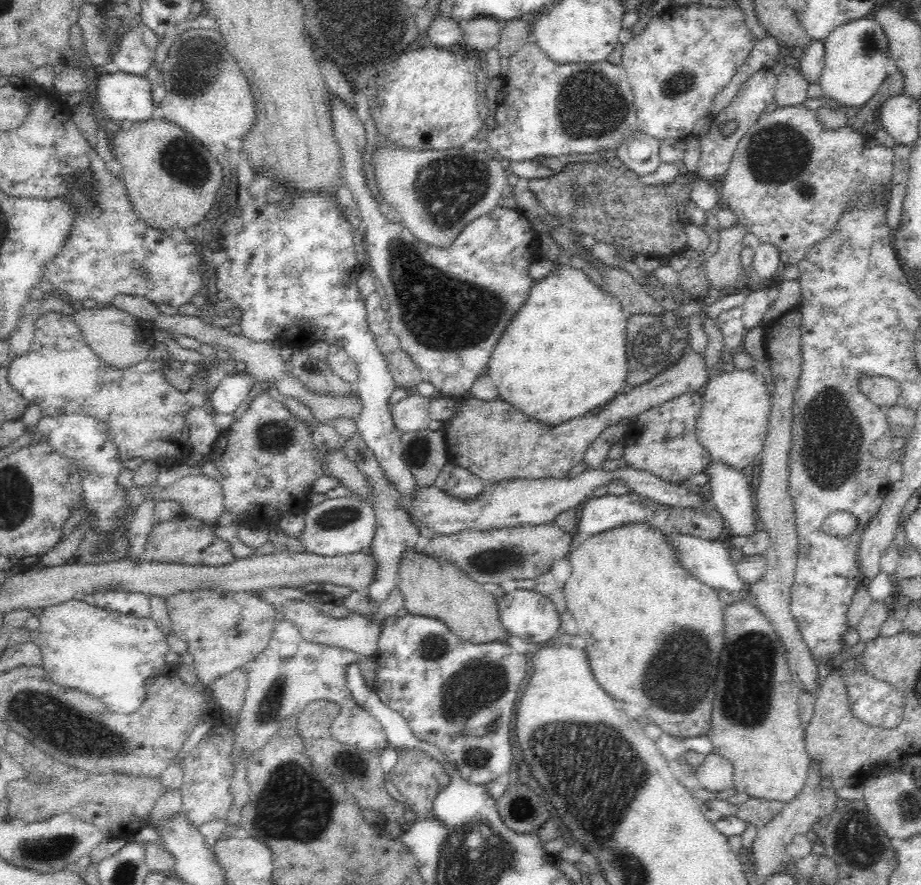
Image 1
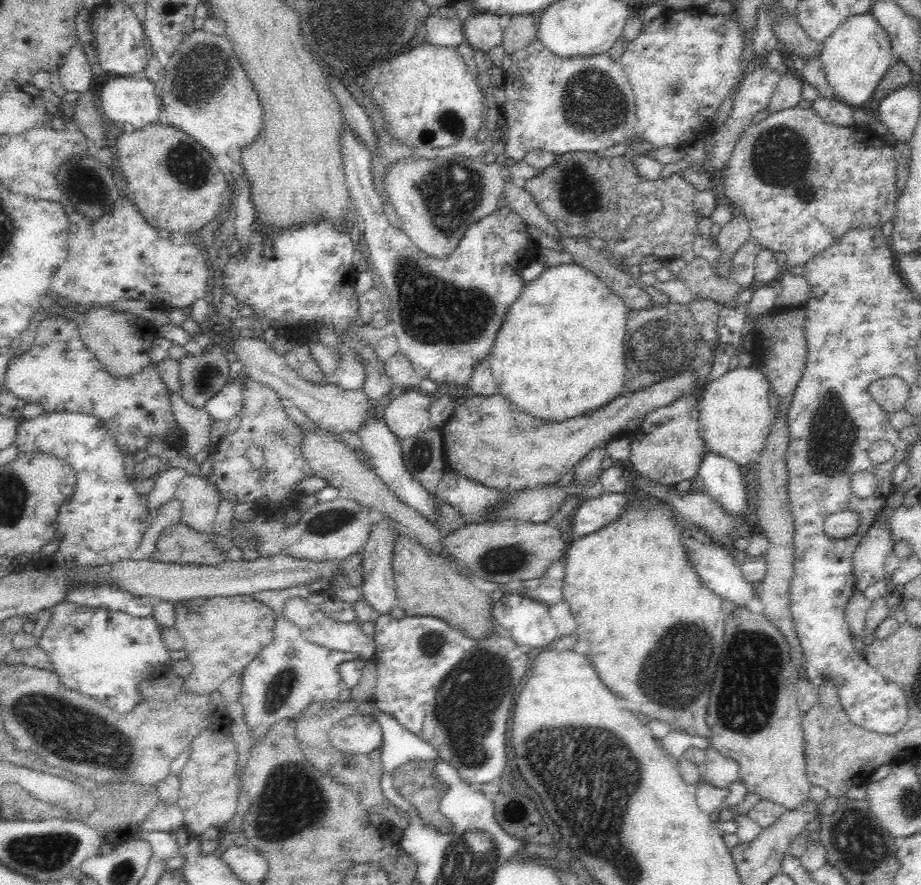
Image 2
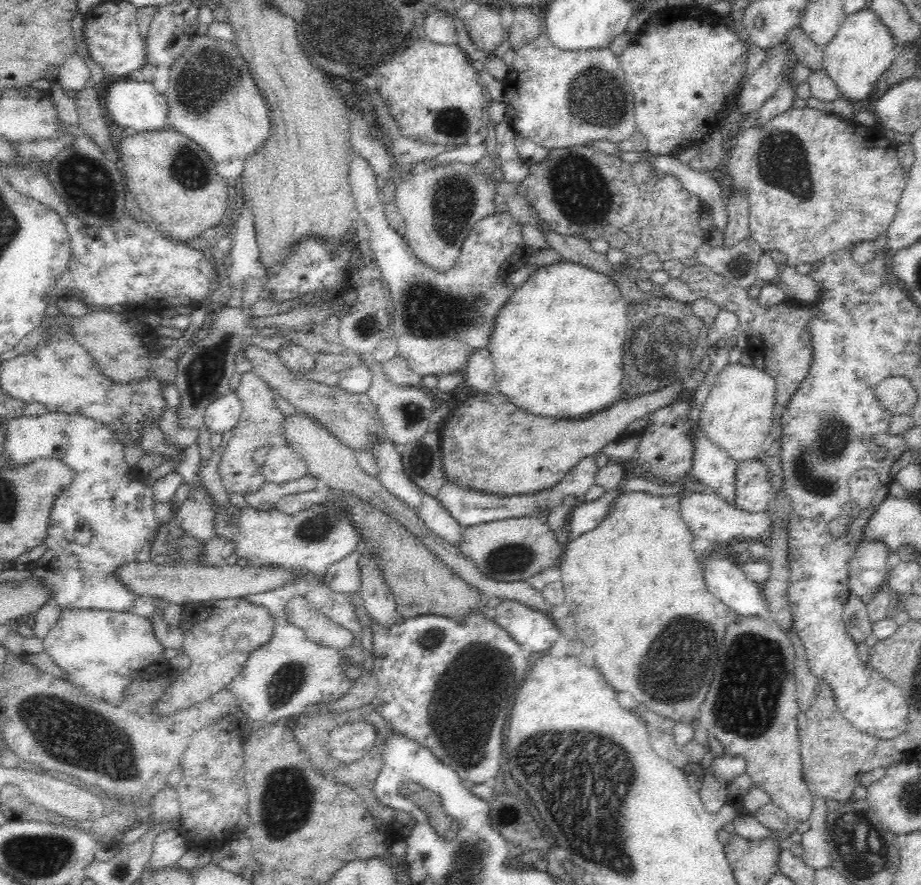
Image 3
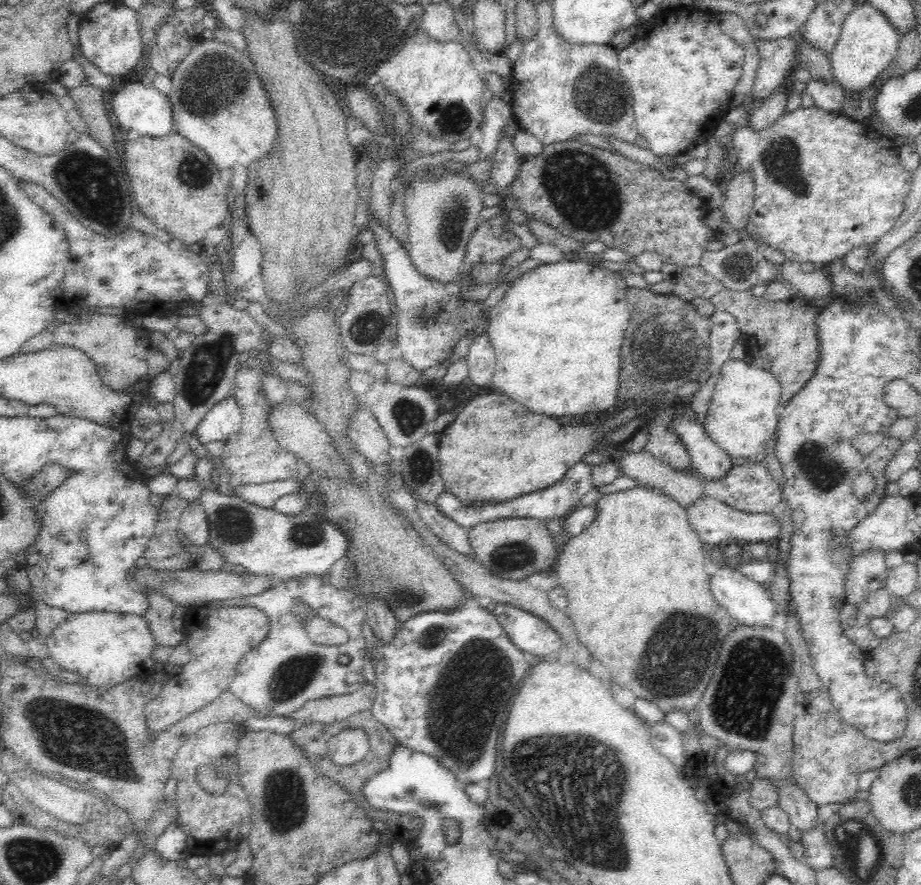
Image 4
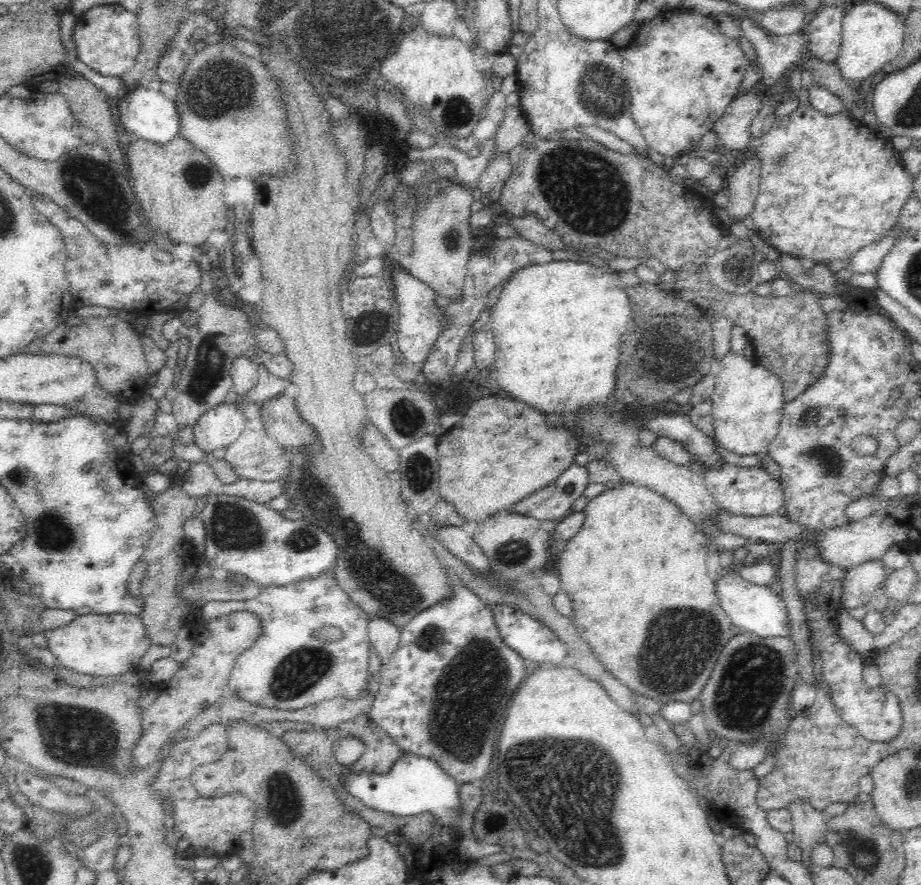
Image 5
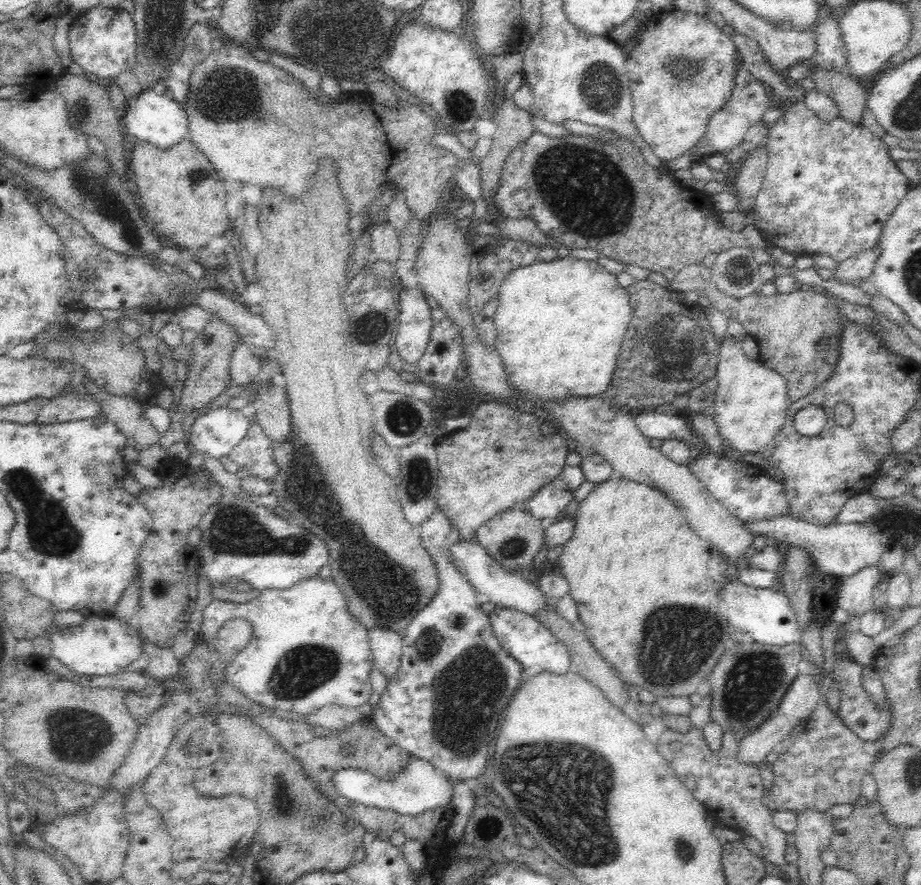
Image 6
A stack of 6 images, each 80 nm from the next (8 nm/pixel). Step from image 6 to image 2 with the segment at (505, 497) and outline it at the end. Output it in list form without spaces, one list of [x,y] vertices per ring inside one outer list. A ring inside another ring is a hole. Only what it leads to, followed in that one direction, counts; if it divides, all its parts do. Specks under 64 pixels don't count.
[[[692,366],[675,374],[668,380],[662,380],[644,390],[628,393],[614,398],[614,401],[601,406],[590,414],[569,418],[562,422],[536,418],[522,412],[514,403],[509,402],[502,394],[491,396],[474,395],[452,410],[449,419],[440,427],[443,436],[443,452],[446,466],[452,473],[468,477],[475,483],[482,484],[502,493],[513,493],[519,490],[533,489],[539,486],[558,482],[564,474],[570,472],[592,449],[624,435],[631,420],[668,406],[696,388],[696,376]]]

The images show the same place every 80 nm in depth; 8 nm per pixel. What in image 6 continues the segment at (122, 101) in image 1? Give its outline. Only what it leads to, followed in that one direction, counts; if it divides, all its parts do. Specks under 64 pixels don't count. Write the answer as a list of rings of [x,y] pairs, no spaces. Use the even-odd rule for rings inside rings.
[[[152,88],[141,92],[134,100],[130,100],[125,104],[124,117],[122,118],[122,125],[125,134],[130,136],[130,140],[140,140],[159,149],[169,149],[177,145],[181,140],[188,138],[189,128],[186,111],[182,105],[158,96]]]

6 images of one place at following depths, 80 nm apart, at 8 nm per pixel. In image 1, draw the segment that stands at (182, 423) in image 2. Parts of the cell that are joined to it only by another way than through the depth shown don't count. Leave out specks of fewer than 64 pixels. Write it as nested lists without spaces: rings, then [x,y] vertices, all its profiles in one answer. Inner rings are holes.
[[[190,406],[190,410],[184,412],[184,421],[188,425],[188,442],[191,452],[209,455],[219,433],[214,424],[214,414],[202,406]]]

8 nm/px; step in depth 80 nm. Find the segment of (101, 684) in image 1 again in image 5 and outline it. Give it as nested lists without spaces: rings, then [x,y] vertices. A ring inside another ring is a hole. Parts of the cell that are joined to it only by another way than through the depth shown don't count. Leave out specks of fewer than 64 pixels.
[[[128,613],[78,615],[72,622],[50,630],[46,637],[50,652],[58,659],[62,668],[72,669],[80,674],[108,678],[134,670],[138,665],[138,660],[146,654],[152,643],[146,637],[140,617]]]

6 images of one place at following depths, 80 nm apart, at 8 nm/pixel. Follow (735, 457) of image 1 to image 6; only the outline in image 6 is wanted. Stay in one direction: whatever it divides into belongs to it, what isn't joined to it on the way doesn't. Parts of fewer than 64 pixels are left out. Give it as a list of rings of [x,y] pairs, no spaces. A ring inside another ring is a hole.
[[[730,334],[721,336],[714,377],[718,390],[711,413],[720,436],[734,450],[743,453],[766,448],[780,434],[787,417],[789,399],[785,378],[760,360],[750,360],[744,354],[741,342]]]

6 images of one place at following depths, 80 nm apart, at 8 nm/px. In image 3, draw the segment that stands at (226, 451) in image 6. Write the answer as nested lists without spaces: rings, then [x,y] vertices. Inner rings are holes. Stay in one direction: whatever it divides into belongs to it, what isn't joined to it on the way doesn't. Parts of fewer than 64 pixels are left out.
[[[234,392],[220,396],[208,405],[204,415],[204,425],[210,434],[223,435],[234,430],[241,419],[242,405]]]

